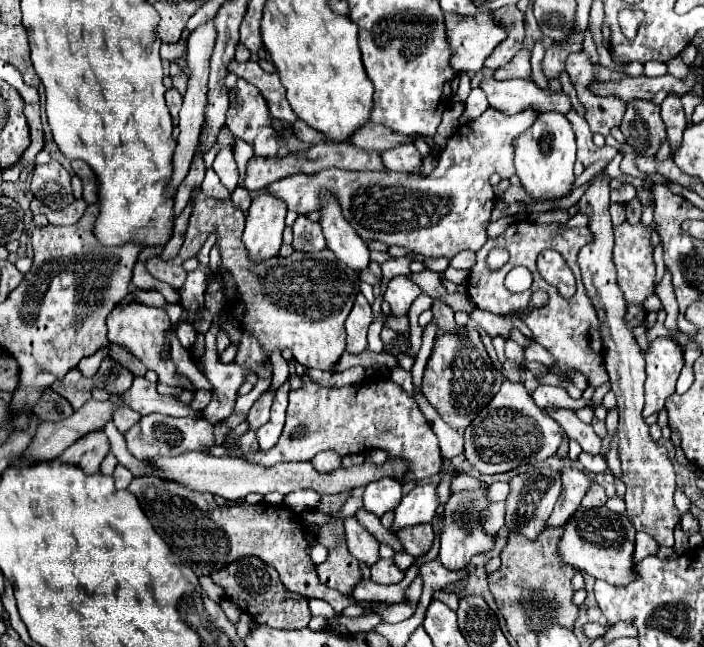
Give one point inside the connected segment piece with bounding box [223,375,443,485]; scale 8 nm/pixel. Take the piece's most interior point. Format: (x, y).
(376, 414)

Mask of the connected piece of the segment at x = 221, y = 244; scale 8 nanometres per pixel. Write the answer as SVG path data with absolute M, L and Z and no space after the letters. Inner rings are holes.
M197 191L193 197L193 213L189 217L185 241L175 259L163 261L161 257L149 257L145 261L147 271L165 281L173 289L181 289L187 271L183 263L189 257L197 257L203 243L217 229L217 247L221 255L221 267L231 275L237 293L235 299L243 305L241 329L249 331L261 343L261 349L271 357L275 349L291 349L297 363L303 367L317 367L329 371L345 351L345 319L359 293L359 277L347 265L341 265L329 249L323 251L293 251L289 257L275 255L267 263L253 263L241 241L245 229L245 215L233 205L231 199L213 199Z

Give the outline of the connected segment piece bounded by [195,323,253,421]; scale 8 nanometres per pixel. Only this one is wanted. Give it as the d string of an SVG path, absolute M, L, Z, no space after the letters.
M217 324L211 325L205 334L205 353L195 361L197 368L213 387L211 403L205 407L205 419L209 421L223 421L233 413L238 389L245 382L245 375L253 373L253 369L234 361L229 364L219 363L215 350L218 329Z

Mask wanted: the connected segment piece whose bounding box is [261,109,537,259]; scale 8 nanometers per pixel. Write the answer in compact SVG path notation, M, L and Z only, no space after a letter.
M487 109L479 119L475 119L475 121L471 121L471 123L467 123L467 125L461 125L451 137L449 137L449 141L447 141L447 145L443 147L443 151L439 153L439 159L437 159L437 167L433 169L433 173L429 173L429 175L411 175L411 173L401 173L401 175L397 175L395 171L383 171L383 173L375 173L375 171L345 171L345 169L325 169L325 171L319 171L319 173L315 173L315 175L303 175L303 173L299 173L299 175L291 175L291 177L285 177L285 179L281 179L281 181L277 181L277 183L273 183L273 185L267 185L265 189L261 189L261 191L269 191L269 193L273 193L273 195L277 195L277 197L281 197L285 203L287 203L287 207L291 209L291 211L297 211L299 215L309 215L309 213L313 213L313 211L319 211L319 191L329 191L331 195L335 195L335 199L339 201L339 205L341 205L341 211L343 211L343 217L353 225L353 229L365 239L365 241L373 241L373 239L377 239L377 241L383 241L383 243L387 243L387 245L399 245L399 247L405 247L405 249L409 249L409 251L415 251L415 253L419 253L419 255L423 255L423 257L447 257L447 259L451 259L451 257L455 257L459 251L465 251L465 249L471 249L471 251L479 251L485 243L487 243L487 229L485 229L485 225L491 221L491 211L493 211L493 205L495 205L495 193L493 193L493 189L491 189L491 185L489 185L489 177L493 175L493 173L498 174L502 179L509 179L513 175L516 174L516 169L514 166L514 154L513 154L513 137L517 137L519 133L523 133L529 125L533 125L533 117L537 117L537 113L531 113L529 109L527 111L523 111L523 113L517 113L517 115L505 115L505 113L497 113L495 109Z

